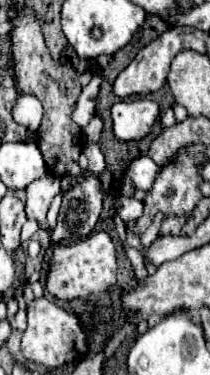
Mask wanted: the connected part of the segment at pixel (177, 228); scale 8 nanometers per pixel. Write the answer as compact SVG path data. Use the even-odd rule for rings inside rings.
M181 214L181 216L167 216L165 220L163 220L163 228L161 228L161 234L179 234L181 232L181 228L183 228L183 224L185 224L185 216Z

